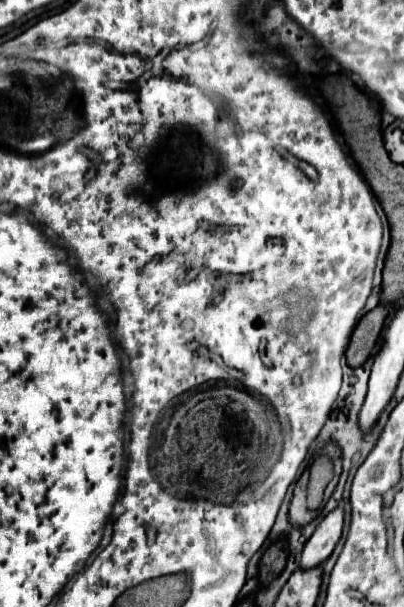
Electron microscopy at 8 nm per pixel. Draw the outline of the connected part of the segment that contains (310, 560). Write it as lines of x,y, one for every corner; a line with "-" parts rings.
335,508
323,518
323,522
317,526
313,536
305,542
299,568
311,570
321,566
331,556
335,544
339,542
341,530
343,530
343,508

